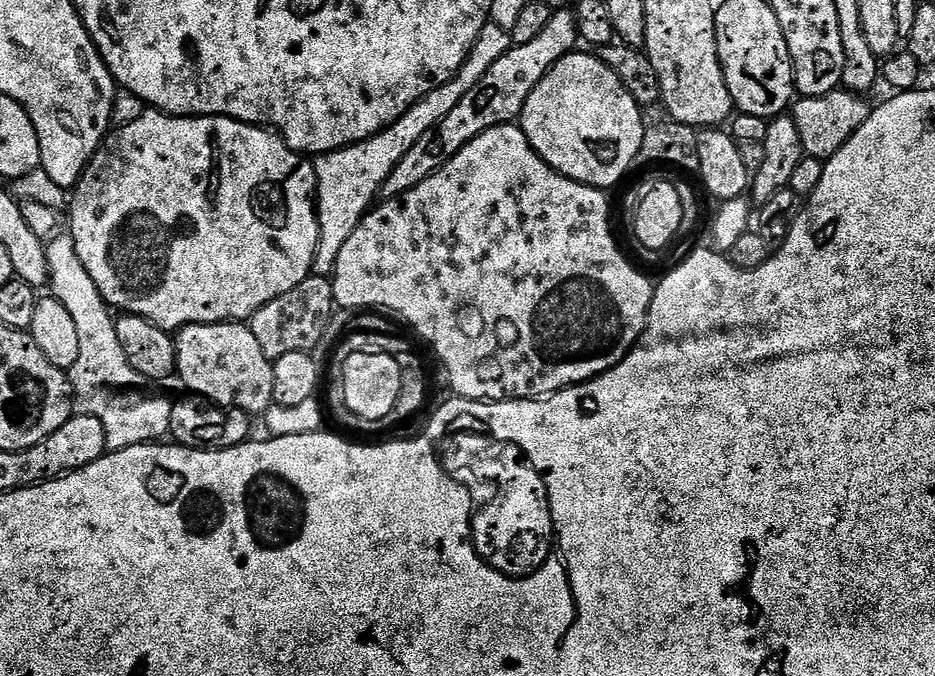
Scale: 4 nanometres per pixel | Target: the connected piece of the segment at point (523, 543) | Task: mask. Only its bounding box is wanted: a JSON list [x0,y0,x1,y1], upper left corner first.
[460,434,558,576]

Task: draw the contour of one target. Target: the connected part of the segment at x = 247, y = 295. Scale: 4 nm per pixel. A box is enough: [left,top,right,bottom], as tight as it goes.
[70,110,320,334]

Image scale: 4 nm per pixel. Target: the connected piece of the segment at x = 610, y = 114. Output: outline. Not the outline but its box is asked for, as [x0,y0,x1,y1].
[518,50,646,190]

